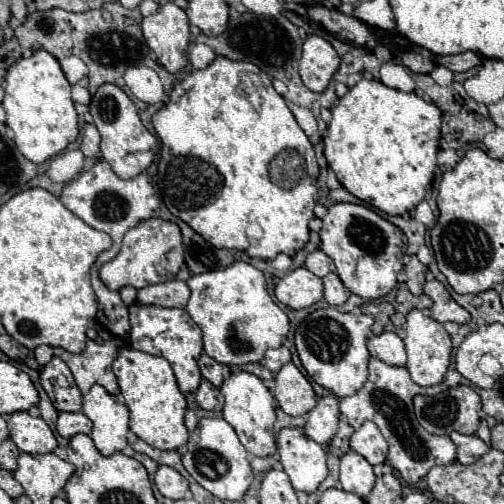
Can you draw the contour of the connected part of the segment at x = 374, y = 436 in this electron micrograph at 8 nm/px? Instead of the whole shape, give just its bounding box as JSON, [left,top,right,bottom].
[350,422,388,466]

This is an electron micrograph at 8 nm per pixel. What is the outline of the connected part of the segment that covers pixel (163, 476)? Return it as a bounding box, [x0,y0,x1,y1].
[154,466,188,500]

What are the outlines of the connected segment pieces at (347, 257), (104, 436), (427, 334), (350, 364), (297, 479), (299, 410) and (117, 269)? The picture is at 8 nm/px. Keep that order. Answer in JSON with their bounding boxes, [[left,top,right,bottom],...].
[[320,204,404,300],[82,384,130,456],[404,310,452,386],[294,308,372,398],[276,428,328,494],[274,362,316,416],[100,218,184,290]]

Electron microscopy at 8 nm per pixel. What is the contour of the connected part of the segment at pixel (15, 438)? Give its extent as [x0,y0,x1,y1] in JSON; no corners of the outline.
[8,412,58,454]

